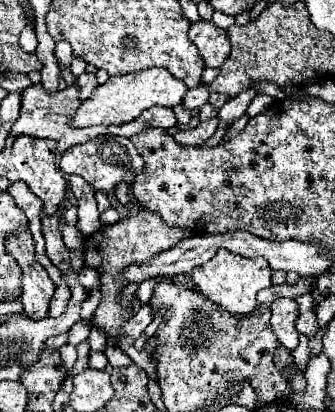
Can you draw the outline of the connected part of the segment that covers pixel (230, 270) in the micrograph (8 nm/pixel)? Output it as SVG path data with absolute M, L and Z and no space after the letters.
M217 252L207 264L199 266L193 270L193 282L195 286L211 296L211 300L215 300L217 304L221 304L225 310L233 312L233 314L247 314L255 308L257 300L257 292L271 286L271 276L273 270L269 268L267 260L251 260L251 258L243 258L243 256L231 256L231 252Z

